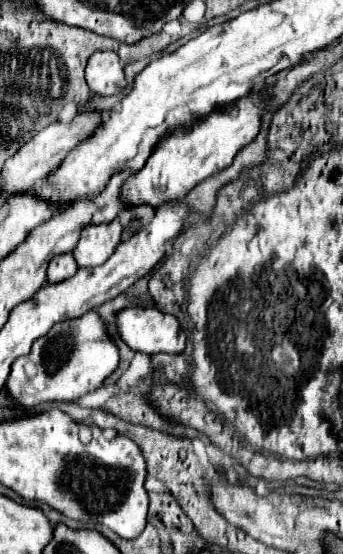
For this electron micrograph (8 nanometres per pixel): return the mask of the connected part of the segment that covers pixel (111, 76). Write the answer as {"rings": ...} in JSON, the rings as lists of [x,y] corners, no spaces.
{"rings":[[[96,51],[86,65],[86,83],[92,95],[108,97],[124,91],[126,79],[120,57],[114,51]]]}

